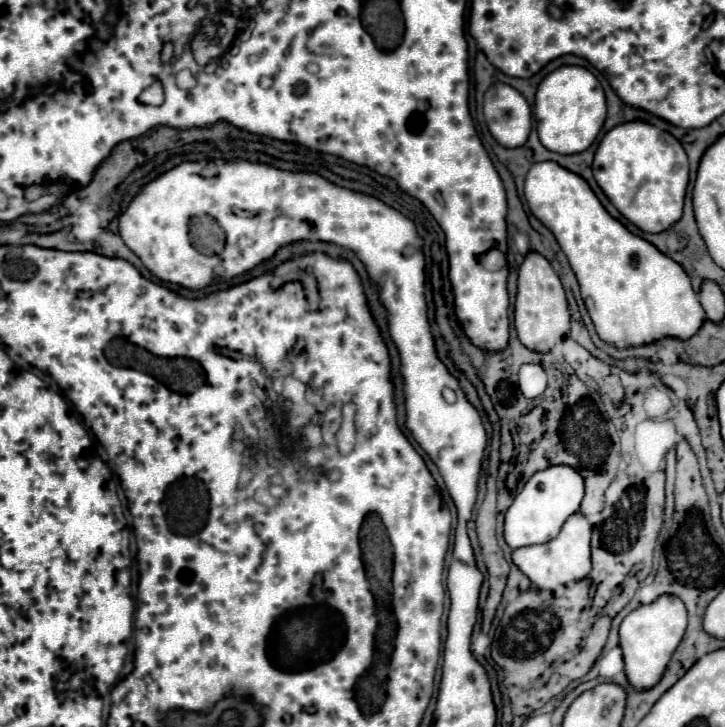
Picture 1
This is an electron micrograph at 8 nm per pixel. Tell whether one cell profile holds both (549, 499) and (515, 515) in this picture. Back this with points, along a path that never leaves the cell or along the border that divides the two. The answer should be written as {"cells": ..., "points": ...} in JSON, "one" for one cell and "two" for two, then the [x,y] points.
{"cells":"one","points":[[532,506]]}

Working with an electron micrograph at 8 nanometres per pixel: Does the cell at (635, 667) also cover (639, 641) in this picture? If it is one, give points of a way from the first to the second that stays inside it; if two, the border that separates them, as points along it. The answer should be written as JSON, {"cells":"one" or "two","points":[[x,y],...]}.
{"cells":"one","points":[[631,654]]}

